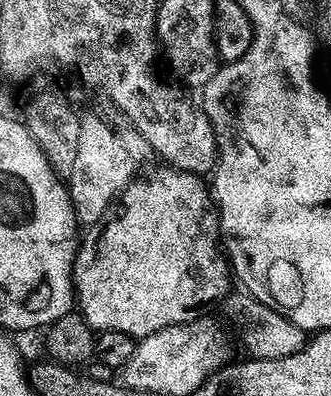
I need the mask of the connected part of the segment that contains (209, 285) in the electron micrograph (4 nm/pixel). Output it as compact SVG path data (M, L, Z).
M161 168L147 177L139 176L122 190L122 210L103 227L98 246L83 248L75 260L76 309L95 331L124 331L141 339L164 327L198 320L213 301L221 302L231 292L230 262L220 244L218 211L207 182L197 173Z

